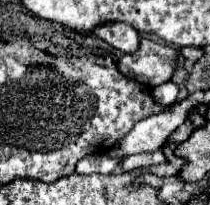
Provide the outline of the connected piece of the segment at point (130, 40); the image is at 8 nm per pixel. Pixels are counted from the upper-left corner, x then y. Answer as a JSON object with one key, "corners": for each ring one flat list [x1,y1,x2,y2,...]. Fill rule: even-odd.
{"corners":[[117,22,117,24,107,24,107,26,99,26,95,28,95,36,103,38,107,44,111,44,113,48,125,52,125,54,131,54,139,48,139,34,135,28,123,24,123,22]]}

